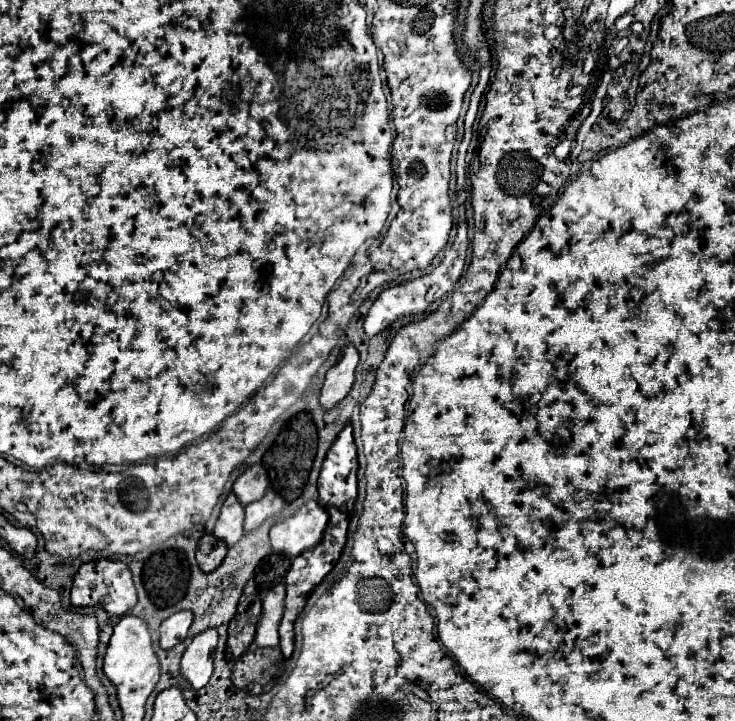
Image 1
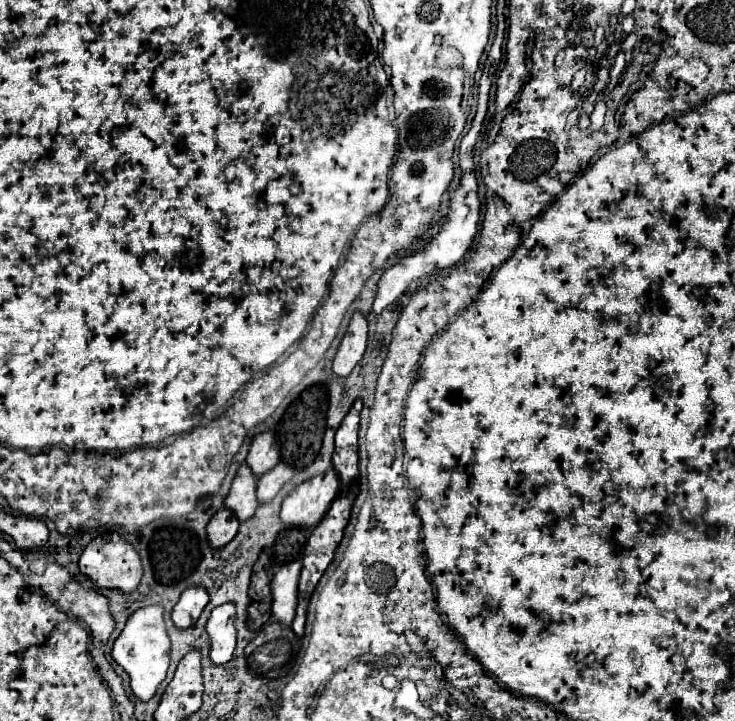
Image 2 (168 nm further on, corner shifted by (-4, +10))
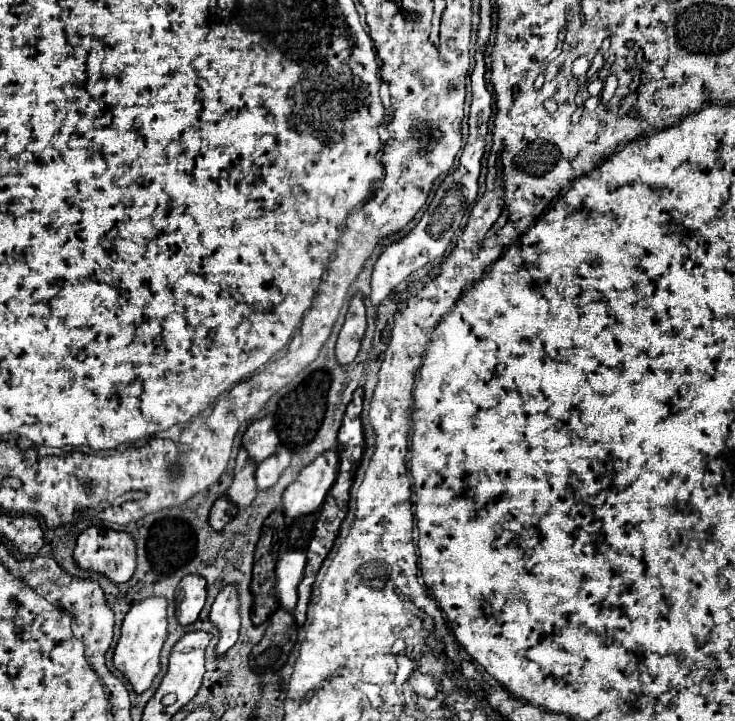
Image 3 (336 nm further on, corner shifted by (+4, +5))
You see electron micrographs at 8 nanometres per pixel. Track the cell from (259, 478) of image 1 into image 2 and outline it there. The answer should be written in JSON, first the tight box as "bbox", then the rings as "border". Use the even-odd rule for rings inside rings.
{"bbox":[247,430,279,476],"border":[[[271,430],[257,434],[247,454],[247,464],[253,470],[253,474],[261,476],[269,472],[277,462],[279,462],[279,444],[275,440],[275,434]]]}

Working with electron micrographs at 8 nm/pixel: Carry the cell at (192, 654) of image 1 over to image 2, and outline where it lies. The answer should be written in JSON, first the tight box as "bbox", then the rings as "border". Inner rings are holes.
{"bbox":[207,602,237,664],"border":[[[225,602],[211,612],[207,622],[207,634],[211,638],[211,660],[215,664],[225,664],[237,646],[237,630],[235,630],[235,604]]]}

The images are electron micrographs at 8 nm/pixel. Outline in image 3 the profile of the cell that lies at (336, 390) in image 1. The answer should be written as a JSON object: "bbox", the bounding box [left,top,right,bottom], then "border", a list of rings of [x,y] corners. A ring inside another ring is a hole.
{"bbox":[335,293,367,365],"border":[[[357,293],[351,299],[343,329],[341,329],[337,345],[335,345],[335,357],[339,359],[339,365],[349,365],[355,359],[361,339],[363,339],[363,333],[365,333],[365,327],[367,327],[367,323],[365,323],[363,295]]]}

